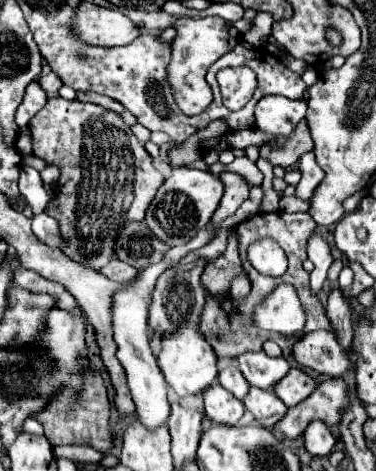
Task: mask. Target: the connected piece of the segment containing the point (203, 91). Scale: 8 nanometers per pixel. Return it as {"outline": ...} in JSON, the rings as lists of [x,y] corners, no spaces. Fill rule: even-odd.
{"outline":[[[207,16],[207,18],[183,18],[173,24],[177,30],[173,42],[171,42],[171,62],[167,66],[167,82],[171,86],[175,104],[181,108],[183,114],[195,116],[201,114],[213,100],[211,86],[205,80],[207,68],[217,62],[223,54],[227,54],[233,48],[233,30],[231,26],[219,18],[219,16]]]}

